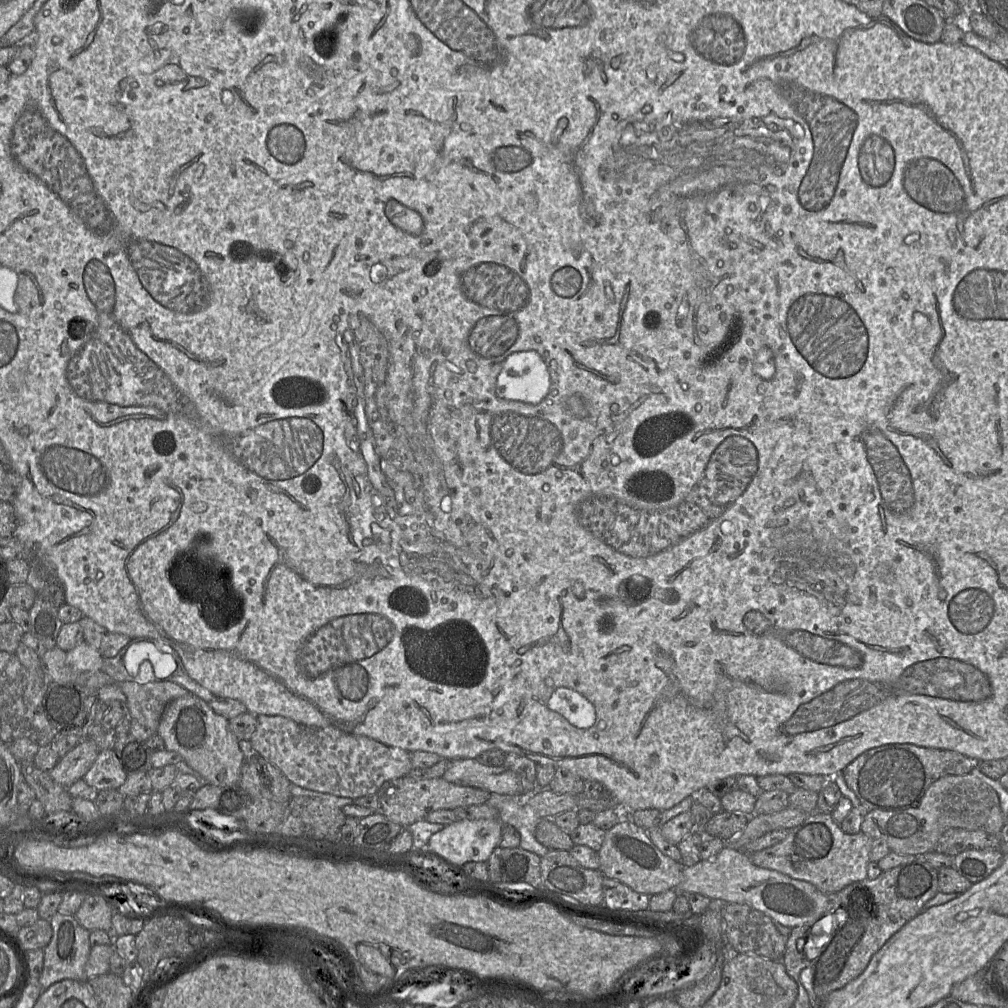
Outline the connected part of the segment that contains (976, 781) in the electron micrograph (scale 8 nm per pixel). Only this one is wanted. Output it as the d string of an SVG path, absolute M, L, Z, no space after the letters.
M971 773L947 775L934 781L920 803L910 809L867 812L861 831L872 839L883 839L890 850L898 854L923 855L935 851L940 836L951 828L980 830L1000 835L1004 825L1000 800L996 791Z

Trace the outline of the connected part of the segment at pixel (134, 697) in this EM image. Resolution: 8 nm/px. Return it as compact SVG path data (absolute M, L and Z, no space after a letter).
M167 680L146 684L125 681L117 684L127 697L130 718L155 732L167 704L190 693L183 686Z

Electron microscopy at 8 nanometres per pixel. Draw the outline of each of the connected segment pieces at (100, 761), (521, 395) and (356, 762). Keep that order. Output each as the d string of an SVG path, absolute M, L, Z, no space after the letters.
M113 749L101 750L95 762L85 774L85 782L98 791L119 789L127 778L119 758Z
M534 351L510 355L497 378L499 397L528 404L539 404L550 389L550 376L541 356Z
M257 715L257 726L250 742L257 754L281 770L292 784L353 800L377 794L385 782L404 777L413 770L412 752L387 746L366 736L345 733L334 727L305 726L283 716Z

